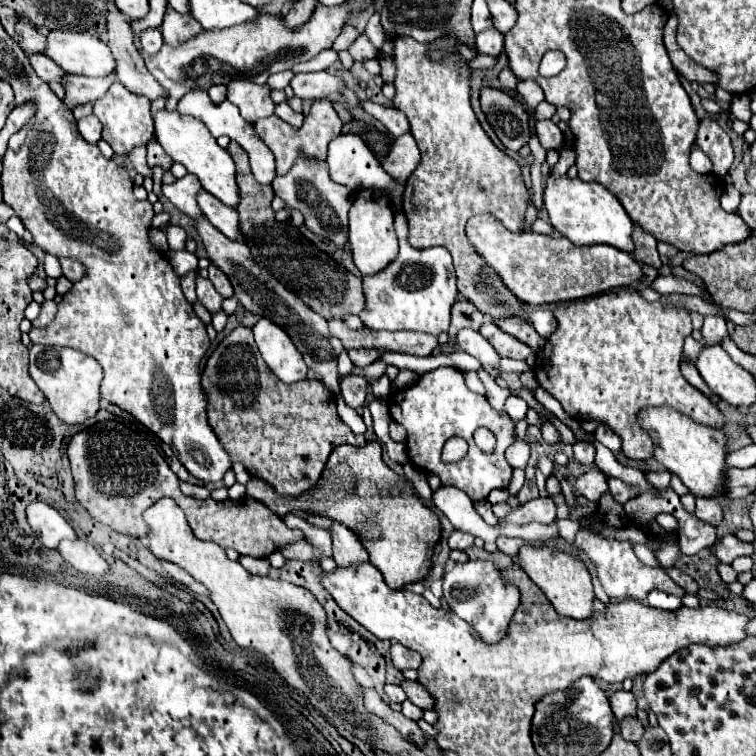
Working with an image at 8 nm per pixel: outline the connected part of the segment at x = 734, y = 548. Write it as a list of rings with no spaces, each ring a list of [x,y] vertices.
[[[726,534],[716,546],[714,546],[716,558],[724,564],[732,564],[734,558],[738,556],[752,556],[754,554],[754,544],[752,542],[742,542],[732,534]]]

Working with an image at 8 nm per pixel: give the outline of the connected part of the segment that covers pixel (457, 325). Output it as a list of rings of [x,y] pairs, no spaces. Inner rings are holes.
[[[468,300],[464,302],[456,302],[452,306],[452,322],[450,322],[450,328],[448,328],[448,336],[454,338],[462,328],[472,328],[472,330],[478,330],[484,322],[484,314]]]

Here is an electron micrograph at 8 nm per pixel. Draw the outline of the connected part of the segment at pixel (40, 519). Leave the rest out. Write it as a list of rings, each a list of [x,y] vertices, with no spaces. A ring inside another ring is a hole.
[[[32,502],[26,508],[28,514],[28,522],[34,530],[34,534],[40,538],[40,542],[46,548],[58,548],[58,544],[62,540],[76,540],[76,532],[74,528],[58,514],[58,510],[54,510],[52,506],[44,504],[44,502]]]

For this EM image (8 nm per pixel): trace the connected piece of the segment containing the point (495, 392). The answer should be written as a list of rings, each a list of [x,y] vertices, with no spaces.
[[[484,368],[478,370],[478,376],[480,376],[480,380],[484,382],[484,386],[486,386],[486,390],[488,390],[486,398],[490,400],[490,404],[492,404],[496,410],[504,410],[504,402],[506,402],[506,398],[510,396],[510,390],[500,388],[500,386],[494,382],[494,378],[488,378],[488,372],[486,372]]]

